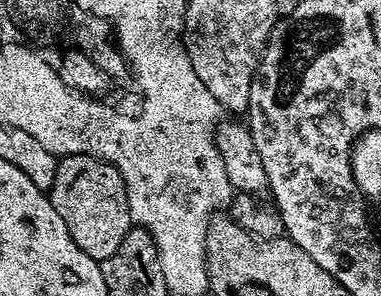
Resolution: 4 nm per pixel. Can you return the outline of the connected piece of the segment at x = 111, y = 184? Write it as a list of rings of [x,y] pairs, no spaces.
[[[68,154],[56,167],[56,179],[48,190],[52,207],[64,219],[68,235],[96,262],[108,259],[124,243],[124,235],[132,228],[128,191],[120,171],[111,161],[101,161],[92,155]]]

